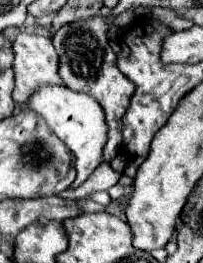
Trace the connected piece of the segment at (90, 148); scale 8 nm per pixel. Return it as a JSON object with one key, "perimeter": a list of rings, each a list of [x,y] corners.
{"perimeter":[[[41,85],[41,87],[37,87],[29,95],[25,107],[31,109],[33,113],[41,115],[47,121],[47,125],[53,129],[53,133],[73,151],[77,179],[73,181],[71,189],[77,189],[91,175],[91,171],[103,163],[101,149],[107,141],[107,125],[105,125],[103,109],[99,107],[99,103],[91,95],[71,91],[65,85]]]}

